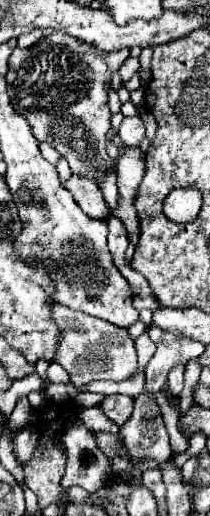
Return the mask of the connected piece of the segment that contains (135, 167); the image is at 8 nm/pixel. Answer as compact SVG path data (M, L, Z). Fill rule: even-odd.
M122 146L116 162L116 174L118 174L118 192L120 192L120 202L116 212L112 212L120 222L124 222L126 234L128 234L128 248L126 248L126 262L132 262L132 256L136 252L136 244L140 238L140 228L138 228L138 216L134 210L134 196L140 180L144 178L144 152L140 148L132 146Z

